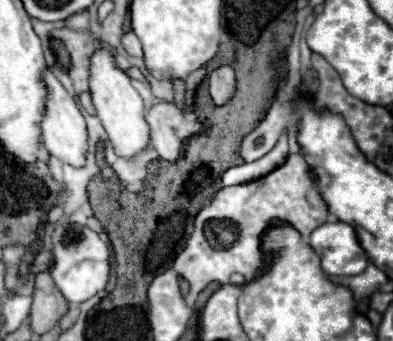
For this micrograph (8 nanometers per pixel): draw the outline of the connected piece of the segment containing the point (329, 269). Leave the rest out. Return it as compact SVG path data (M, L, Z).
M329 220L319 226L311 234L309 244L319 254L321 268L329 276L361 274L369 264L355 228L341 220Z

